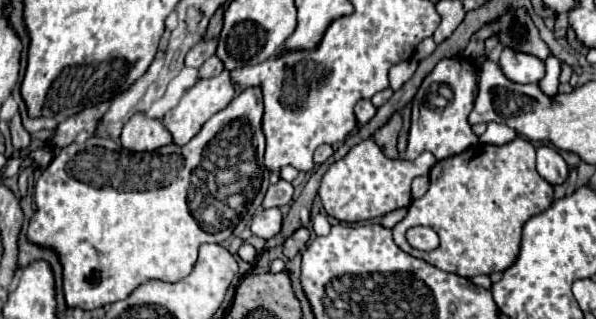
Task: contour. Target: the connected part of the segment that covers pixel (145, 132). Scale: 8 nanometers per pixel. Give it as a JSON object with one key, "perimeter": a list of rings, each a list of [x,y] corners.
{"perimeter":[[[135,113],[121,131],[121,145],[129,151],[143,153],[155,151],[171,143],[171,133],[159,119],[149,119],[143,113]]]}

